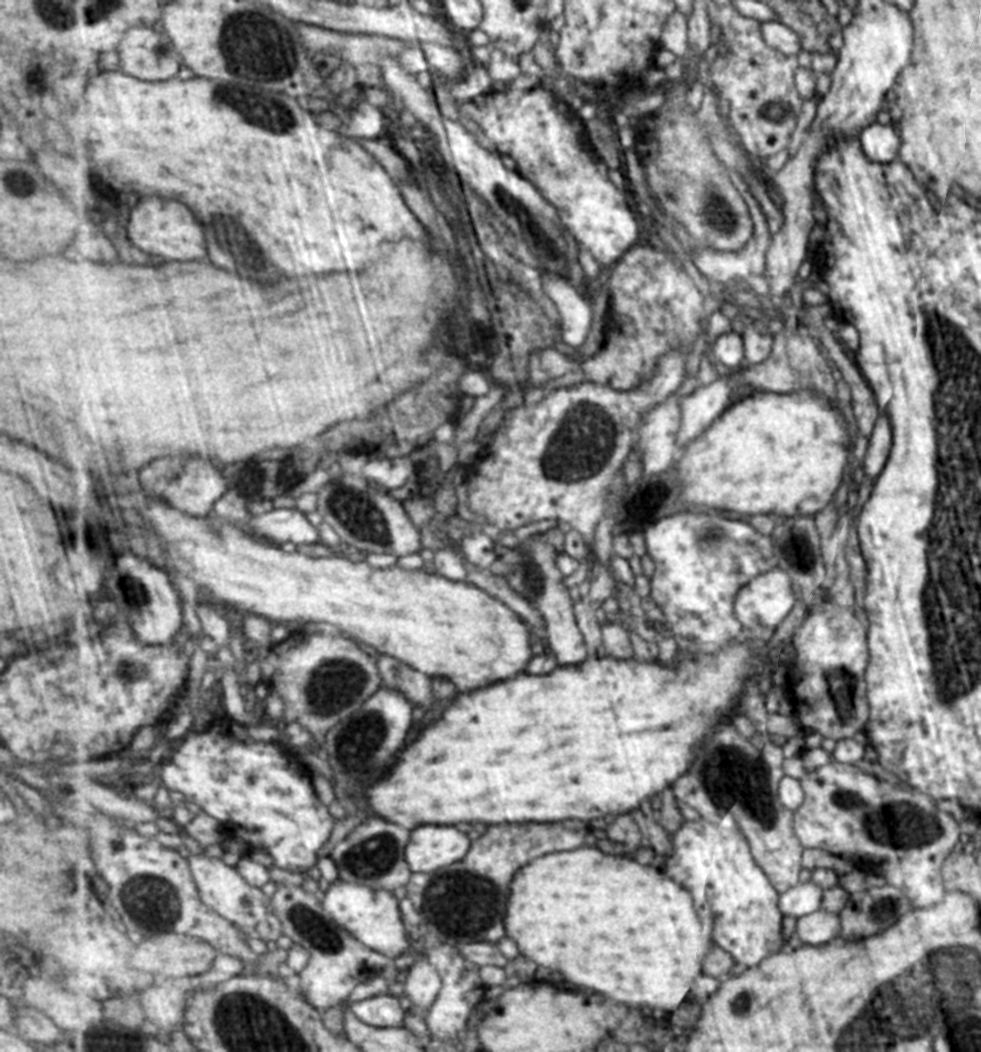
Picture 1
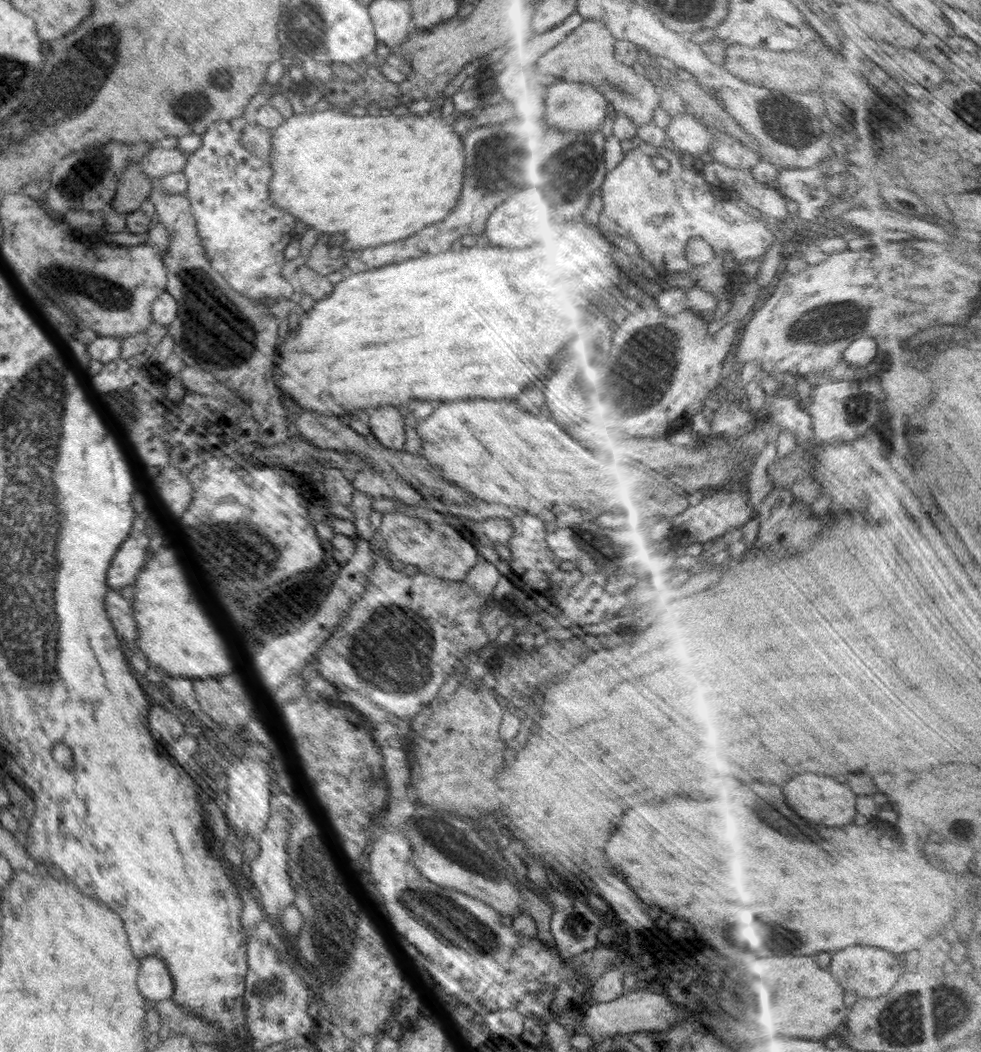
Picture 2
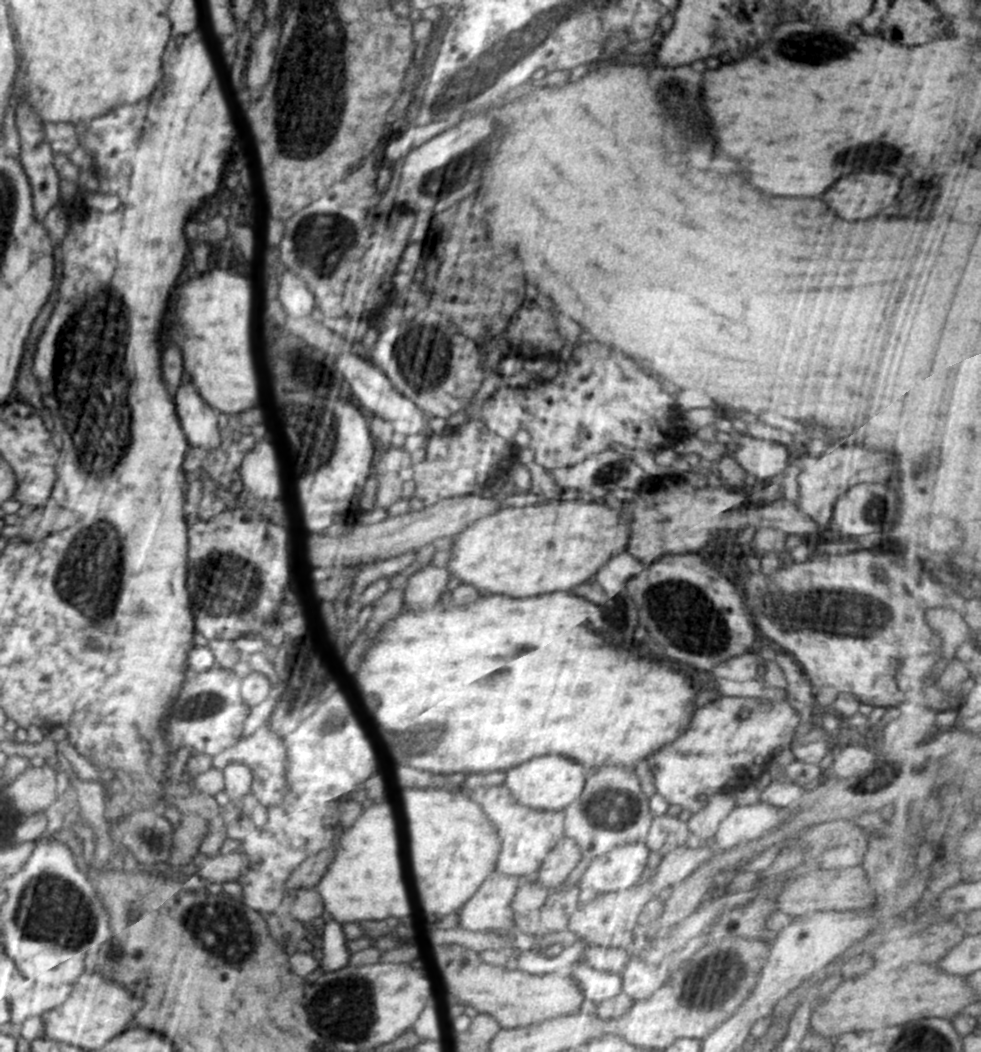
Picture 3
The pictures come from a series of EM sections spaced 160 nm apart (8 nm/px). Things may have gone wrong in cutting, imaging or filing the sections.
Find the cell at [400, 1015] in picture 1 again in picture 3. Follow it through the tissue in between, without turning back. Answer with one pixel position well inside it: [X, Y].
[598, 986]

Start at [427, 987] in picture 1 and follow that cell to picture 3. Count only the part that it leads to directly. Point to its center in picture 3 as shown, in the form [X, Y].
[558, 863]

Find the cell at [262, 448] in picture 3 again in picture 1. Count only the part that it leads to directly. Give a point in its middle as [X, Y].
[763, 605]

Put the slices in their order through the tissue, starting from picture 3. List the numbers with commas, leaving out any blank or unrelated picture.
3, 2, 1

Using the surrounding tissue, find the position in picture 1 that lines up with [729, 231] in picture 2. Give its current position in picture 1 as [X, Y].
[219, 793]

